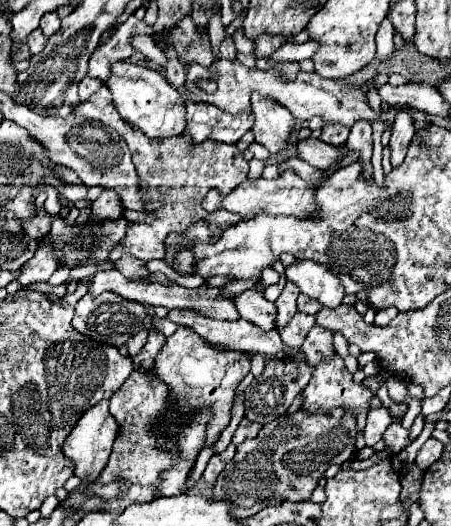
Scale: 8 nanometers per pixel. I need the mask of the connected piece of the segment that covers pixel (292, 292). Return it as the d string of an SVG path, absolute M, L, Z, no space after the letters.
M286 283L286 287L282 289L280 297L276 299L276 307L278 307L278 319L276 319L276 325L278 329L282 329L296 313L296 297L298 297L300 289L294 285L294 283Z

